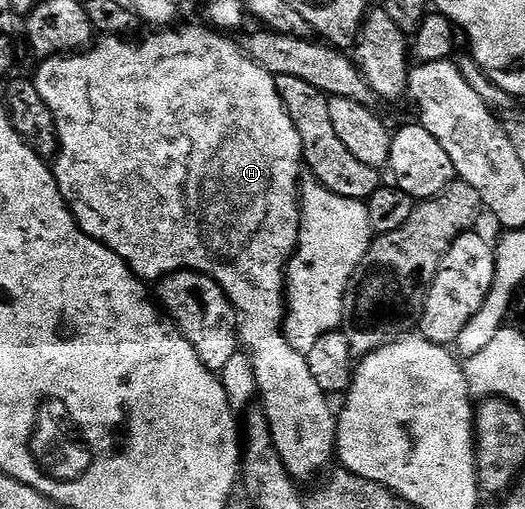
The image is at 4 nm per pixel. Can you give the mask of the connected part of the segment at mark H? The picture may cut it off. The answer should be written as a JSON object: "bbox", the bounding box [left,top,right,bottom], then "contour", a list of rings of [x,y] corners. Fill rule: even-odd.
{"bbox":[34,25,338,481],"contour":[[[181,25],[173,26],[171,29],[156,29],[153,30],[153,35],[148,35],[145,39],[140,39],[137,43],[131,43],[133,40],[128,37],[121,37],[118,35],[109,35],[101,38],[99,41],[93,42],[83,53],[65,53],[62,55],[54,55],[43,60],[44,63],[37,69],[36,75],[34,74],[34,82],[38,89],[40,96],[44,98],[44,103],[47,104],[52,110],[53,116],[58,120],[58,135],[62,142],[58,147],[58,154],[54,159],[54,174],[56,183],[60,187],[60,191],[65,197],[70,197],[70,206],[73,215],[76,216],[77,223],[83,231],[90,236],[91,239],[98,240],[99,243],[104,243],[114,253],[118,253],[118,257],[122,257],[124,262],[131,267],[135,275],[139,275],[145,281],[159,281],[164,276],[174,273],[175,271],[200,271],[204,275],[210,276],[214,281],[218,281],[218,285],[222,290],[228,294],[228,300],[232,302],[232,306],[236,308],[239,318],[242,322],[240,327],[239,342],[244,342],[243,350],[247,352],[252,360],[252,368],[256,374],[256,390],[262,396],[264,395],[264,403],[262,403],[262,410],[268,415],[268,419],[272,423],[272,436],[274,437],[275,444],[278,445],[278,453],[282,457],[282,461],[286,465],[286,469],[292,474],[293,479],[303,481],[308,479],[311,475],[316,475],[328,462],[333,462],[336,454],[336,420],[338,418],[337,412],[332,411],[329,396],[320,388],[318,381],[314,381],[314,373],[310,373],[310,365],[308,364],[307,354],[303,350],[299,351],[294,344],[291,343],[289,336],[285,331],[286,320],[286,276],[289,271],[289,263],[293,256],[296,254],[297,247],[300,244],[301,235],[301,220],[302,220],[302,178],[300,174],[306,171],[306,148],[304,145],[304,137],[300,134],[300,128],[296,125],[296,120],[292,117],[292,112],[288,110],[288,104],[280,96],[280,88],[278,86],[277,76],[273,75],[267,70],[263,63],[259,63],[256,59],[252,59],[248,55],[247,50],[243,46],[240,47],[232,39],[227,39],[227,34],[221,33],[219,30],[213,29],[211,26],[203,25],[204,27],[180,27]]]}

